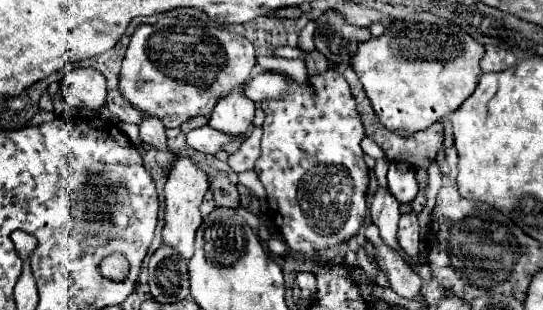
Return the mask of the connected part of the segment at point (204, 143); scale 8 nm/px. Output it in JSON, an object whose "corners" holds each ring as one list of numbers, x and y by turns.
{"corners":[[208,125,204,127,198,127,194,131,188,133,186,137,188,145,194,147,196,151,202,151,202,153,218,153,224,145,228,143,234,143,234,141,240,141,240,145,246,141,244,135,236,135,236,137,228,137,226,133,220,133]]}

